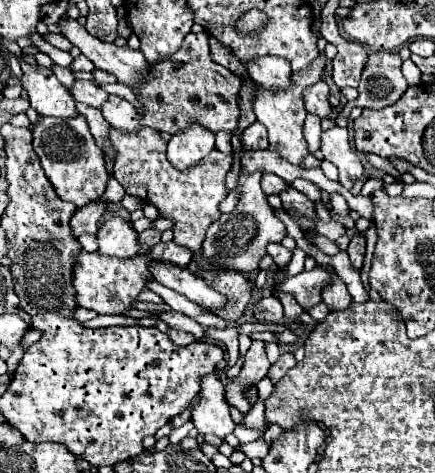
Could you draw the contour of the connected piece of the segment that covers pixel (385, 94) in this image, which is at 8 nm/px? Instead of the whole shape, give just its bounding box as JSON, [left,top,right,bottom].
[349,52,409,110]

